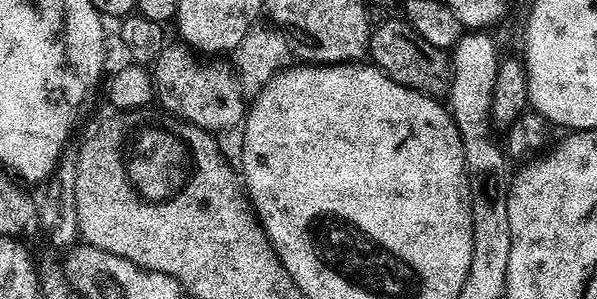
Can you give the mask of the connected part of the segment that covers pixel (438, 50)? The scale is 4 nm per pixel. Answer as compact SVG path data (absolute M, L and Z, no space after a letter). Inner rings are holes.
M403 18L388 19L380 28L377 26L372 32L372 39L368 42L368 50L371 62L388 74L391 79L398 81L398 85L406 85L423 95L447 96L452 85L452 64L449 52L445 48L430 45L430 41L425 41L423 37L418 37L416 30Z

